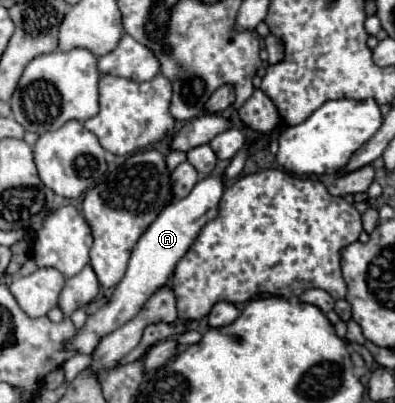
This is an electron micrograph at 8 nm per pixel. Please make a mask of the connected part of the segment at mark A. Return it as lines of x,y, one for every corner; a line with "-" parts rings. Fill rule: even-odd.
210,175
210,177
204,177
196,183
196,187
190,191
188,197
184,199
178,199
174,203
170,203
158,217
156,221
146,229
146,233
140,237
140,241
136,243
136,247
132,249
132,255
130,255
130,261
128,261
128,269
126,269
126,275
122,277
122,281
116,285
110,301
106,305
102,305
96,313
88,315
86,323
82,329
76,329
74,337
68,339
64,343
64,349
68,351
76,351
76,353
82,353
82,355
90,355
98,341
112,333
114,329
122,327
124,323
128,323
130,319
134,319
144,303
158,291
166,285
168,277
172,275
176,263
180,261
180,257
192,247
192,243
196,241
200,229
210,223
216,215
218,215
218,203
224,195
224,189
226,189
226,181
224,181
224,175

